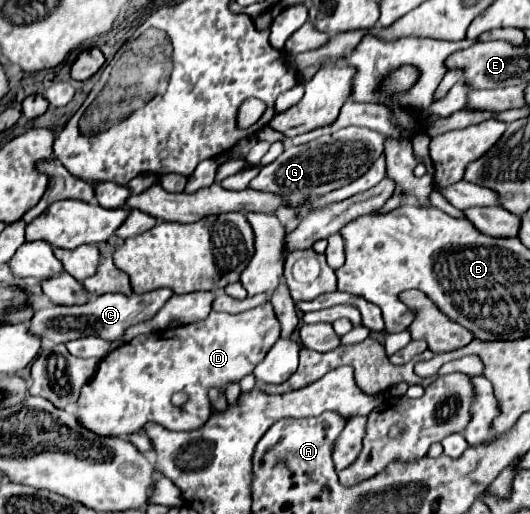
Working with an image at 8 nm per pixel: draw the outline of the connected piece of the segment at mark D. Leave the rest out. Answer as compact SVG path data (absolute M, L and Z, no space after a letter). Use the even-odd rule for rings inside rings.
M263 303L259 307L253 307L237 315L211 311L211 315L199 323L195 321L175 329L139 335L131 339L129 343L123 343L121 347L113 349L101 361L95 377L81 389L77 417L81 425L87 425L87 429L95 431L97 435L125 437L141 429L147 421L155 421L173 431L199 429L207 421L207 415L211 413L211 403L207 403L207 391L211 387L225 389L229 381L239 381L241 377L251 373L253 367L259 361L263 361L263 357L267 355L267 351L275 345L279 337L281 337L281 325L279 325L279 319L275 317L271 303ZM177 391L189 395L189 401L179 409L171 403L171 395Z

